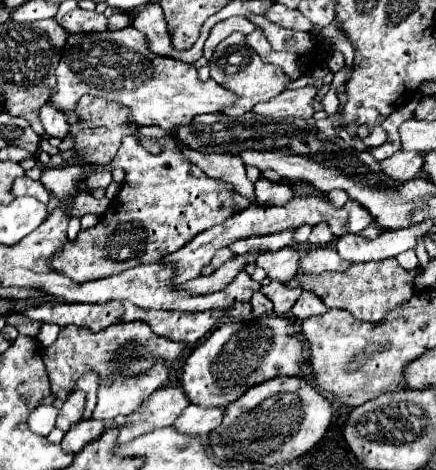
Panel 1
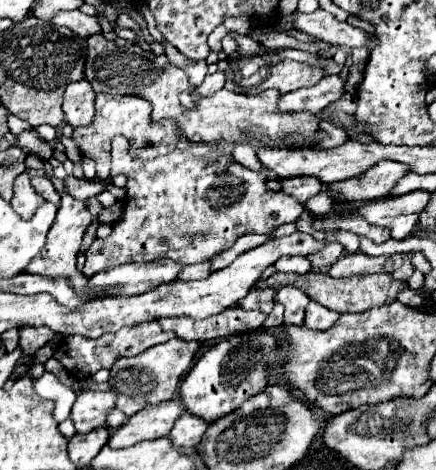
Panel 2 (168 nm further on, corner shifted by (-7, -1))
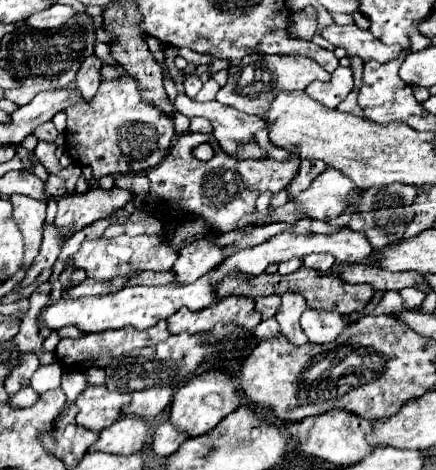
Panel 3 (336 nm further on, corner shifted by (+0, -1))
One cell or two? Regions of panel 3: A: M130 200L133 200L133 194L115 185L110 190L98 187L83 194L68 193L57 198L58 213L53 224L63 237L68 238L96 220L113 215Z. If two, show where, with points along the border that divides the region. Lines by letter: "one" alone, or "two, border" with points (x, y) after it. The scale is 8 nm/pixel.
A: one

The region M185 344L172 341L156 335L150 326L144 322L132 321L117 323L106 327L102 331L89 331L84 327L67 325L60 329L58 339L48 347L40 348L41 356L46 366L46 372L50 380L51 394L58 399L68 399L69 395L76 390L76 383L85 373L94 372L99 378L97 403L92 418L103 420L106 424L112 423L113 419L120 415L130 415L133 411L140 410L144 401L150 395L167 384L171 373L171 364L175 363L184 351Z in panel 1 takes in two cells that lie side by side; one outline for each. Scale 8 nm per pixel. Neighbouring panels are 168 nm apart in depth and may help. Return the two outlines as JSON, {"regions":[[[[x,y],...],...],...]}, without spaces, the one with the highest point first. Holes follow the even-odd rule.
{"regions":[[[[132,321],[117,323],[102,331],[89,331],[84,327],[67,325],[60,329],[58,339],[48,347],[40,348],[50,380],[51,394],[58,399],[68,399],[76,390],[76,383],[85,373],[94,372],[99,382],[113,377],[139,378],[139,375],[150,371],[156,363],[173,364],[180,358],[185,344],[156,335],[144,322]]],[[[161,361],[139,378],[113,377],[99,384],[97,403],[92,418],[103,420],[106,424],[120,415],[130,415],[140,410],[150,395],[167,384],[171,366]]]]}

